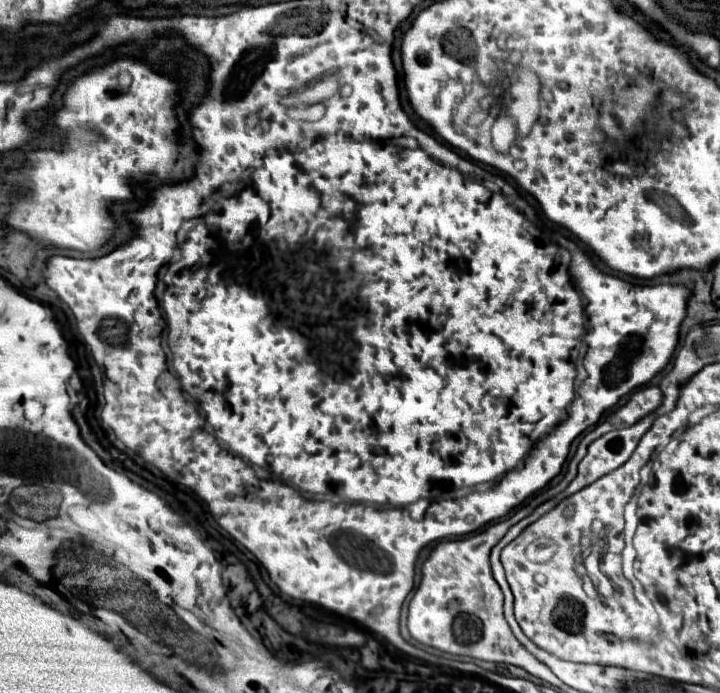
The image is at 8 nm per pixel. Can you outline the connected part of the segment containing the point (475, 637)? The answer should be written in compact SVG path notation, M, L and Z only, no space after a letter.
M518 514L496 522L488 526L486 530L466 536L460 540L444 540L440 542L430 558L422 566L422 582L410 600L410 616L408 616L408 630L410 634L424 646L456 654L456 656L468 656L476 660L488 660L488 662L504 662L504 664L514 664L518 666L518 640L510 632L510 626L504 620L502 614L502 590L498 588L498 582L492 578L492 568L490 568L490 550L498 544L498 540L508 532L508 528L518 522Z

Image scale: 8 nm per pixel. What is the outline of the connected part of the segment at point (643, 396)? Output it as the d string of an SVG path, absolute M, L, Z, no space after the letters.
M642 386L640 390L636 390L636 392L632 394L632 398L630 398L622 408L618 408L616 412L612 412L612 414L606 418L604 424L596 426L590 434L586 434L586 436L582 438L582 442L580 442L580 446L578 446L578 452L576 452L576 456L574 456L572 462L570 462L570 472L568 472L566 478L560 482L560 486L556 486L556 488L552 488L552 490L548 492L548 496L554 496L556 492L564 490L564 488L568 486L568 482L576 476L576 466L578 466L578 462L584 458L586 448L594 442L594 438L598 438L598 436L602 436L602 434L606 434L606 432L610 432L610 430L620 430L620 428L626 428L626 426L636 424L638 420L642 420L644 416L648 416L650 412L654 412L660 404L662 404L662 392L658 390L658 386Z

